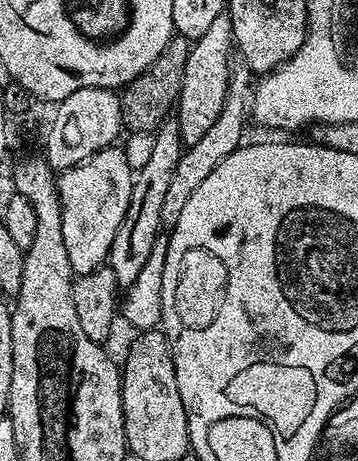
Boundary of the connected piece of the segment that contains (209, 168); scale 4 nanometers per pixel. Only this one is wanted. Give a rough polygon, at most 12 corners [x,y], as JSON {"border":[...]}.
{"border":[[229,68],[219,121],[188,144],[163,200],[171,229],[187,201],[242,146],[255,76]]}

